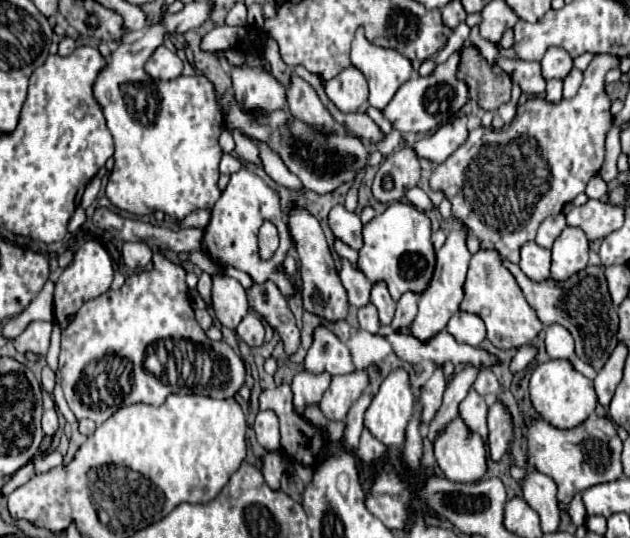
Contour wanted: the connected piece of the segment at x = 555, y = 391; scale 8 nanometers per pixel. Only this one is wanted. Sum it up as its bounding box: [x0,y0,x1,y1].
[529,360,597,428]

